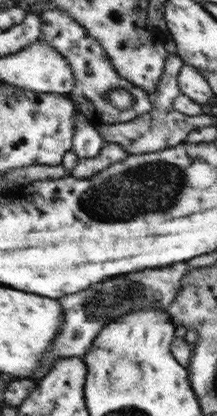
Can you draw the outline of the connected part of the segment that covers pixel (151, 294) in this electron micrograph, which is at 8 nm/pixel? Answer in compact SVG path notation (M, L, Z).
M175 263L163 268L146 268L141 272L119 275L109 280L93 285L88 291L67 296L63 302L67 320L65 328L61 329L61 336L57 336L55 346L49 350L45 364L36 372L37 380L42 380L54 368L53 362L59 356L81 356L86 362L87 352L93 348L97 336L111 322L118 322L117 318L124 314L135 312L137 309L146 309L153 305L158 309L167 310L168 306L177 298L183 277L187 271L193 269L187 263Z

